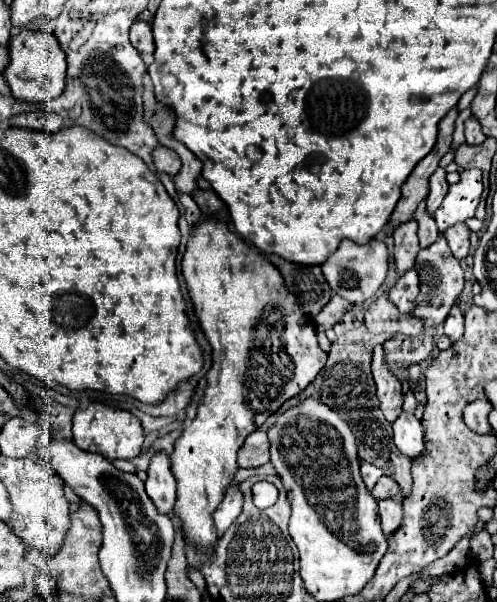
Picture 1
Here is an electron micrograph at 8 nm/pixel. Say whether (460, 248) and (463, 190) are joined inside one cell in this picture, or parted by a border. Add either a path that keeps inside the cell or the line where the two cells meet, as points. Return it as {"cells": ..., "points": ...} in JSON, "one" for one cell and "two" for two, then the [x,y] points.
{"cells":"two","points":[[443,235],[449,228],[452,228],[454,225],[465,223]]}

